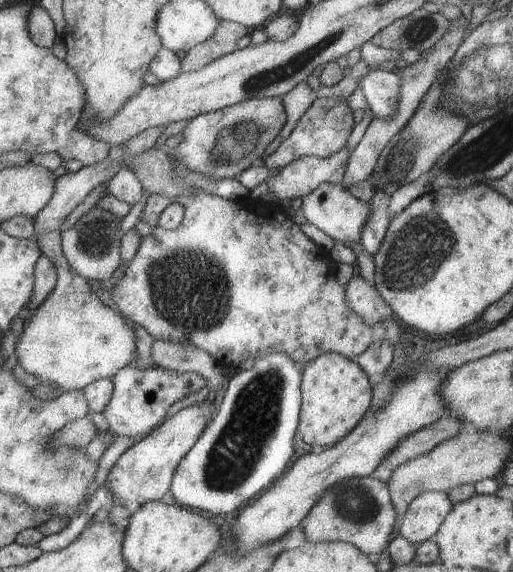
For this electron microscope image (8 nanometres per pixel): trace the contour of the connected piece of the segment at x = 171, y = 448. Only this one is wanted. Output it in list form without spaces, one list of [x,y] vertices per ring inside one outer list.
[[[206,398],[200,404],[181,409],[119,457],[106,480],[107,489],[119,498],[117,503],[124,506],[132,502],[147,504],[151,501],[160,501],[166,493],[169,493],[181,459],[206,429],[213,415],[215,402]]]

